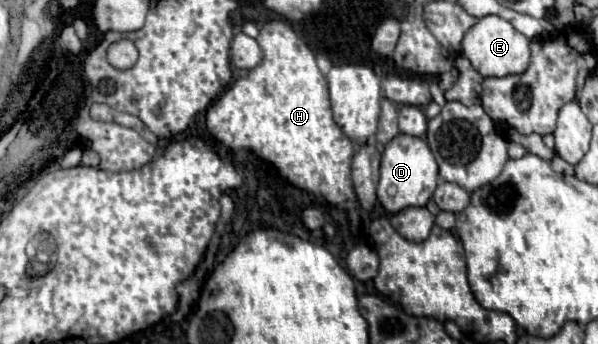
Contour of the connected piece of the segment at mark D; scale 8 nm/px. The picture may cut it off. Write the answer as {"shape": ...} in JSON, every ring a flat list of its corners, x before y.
{"shape":[[397,134,383,150,381,154,381,178,377,186,377,198,381,206,389,212,395,214,407,206,425,206,429,198,435,192,437,186,437,162,423,138,417,136,407,136,407,134]]}

